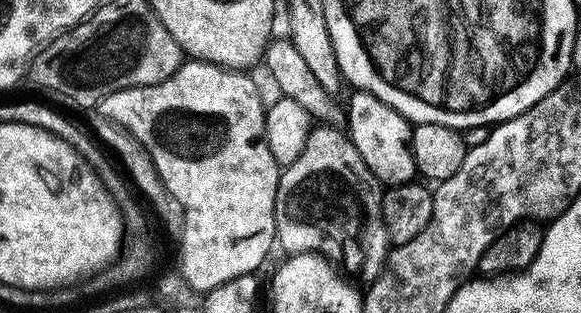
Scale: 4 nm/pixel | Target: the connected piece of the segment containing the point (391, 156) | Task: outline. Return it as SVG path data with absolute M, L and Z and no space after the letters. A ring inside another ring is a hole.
M357 90L352 94L347 103L347 135L355 150L359 150L363 162L382 185L410 183L418 175L411 150L413 124L370 92Z

